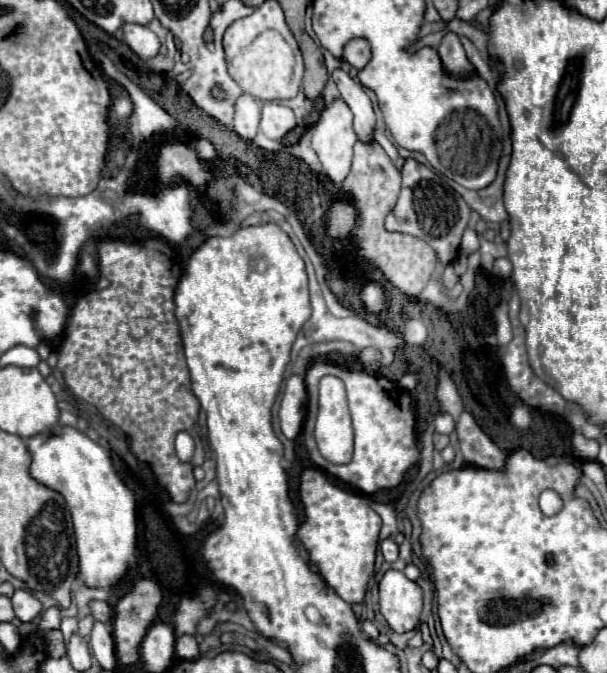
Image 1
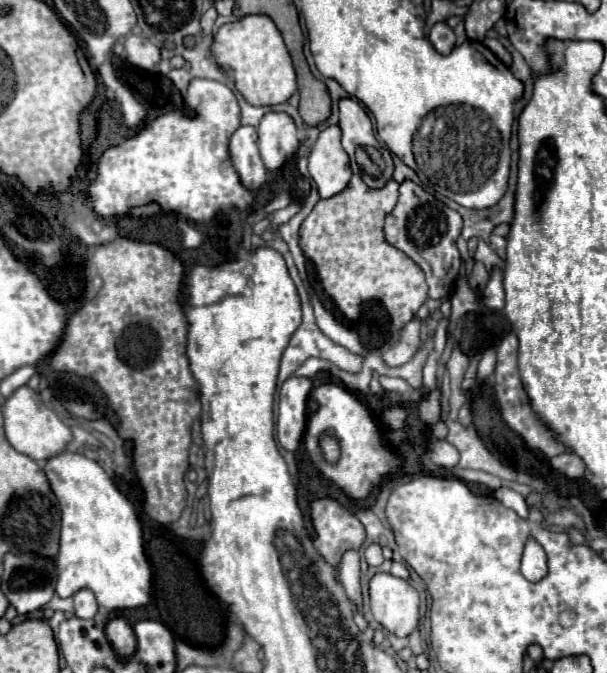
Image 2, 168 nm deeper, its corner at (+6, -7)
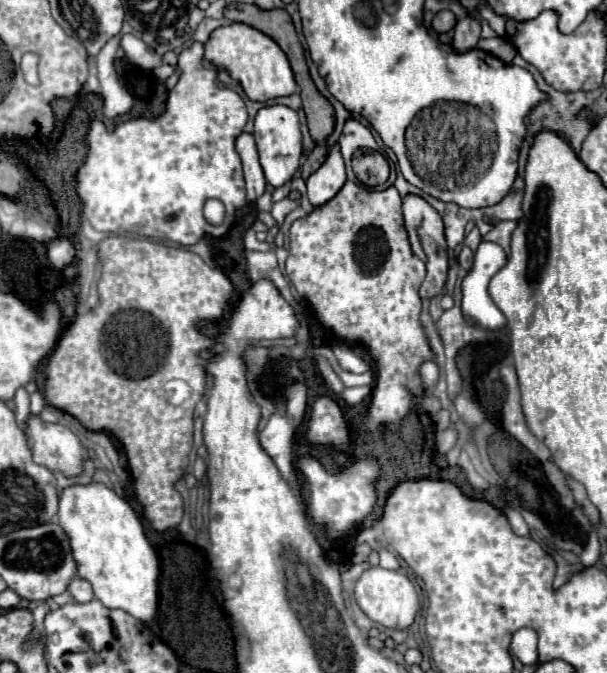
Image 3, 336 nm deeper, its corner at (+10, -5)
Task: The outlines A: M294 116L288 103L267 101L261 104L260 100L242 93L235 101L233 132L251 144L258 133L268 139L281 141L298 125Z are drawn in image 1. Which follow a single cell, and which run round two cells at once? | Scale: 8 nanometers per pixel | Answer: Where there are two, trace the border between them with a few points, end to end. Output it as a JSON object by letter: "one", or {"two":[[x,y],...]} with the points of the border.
{"A":{"two":[[262,104],[258,125],[260,132]]}}

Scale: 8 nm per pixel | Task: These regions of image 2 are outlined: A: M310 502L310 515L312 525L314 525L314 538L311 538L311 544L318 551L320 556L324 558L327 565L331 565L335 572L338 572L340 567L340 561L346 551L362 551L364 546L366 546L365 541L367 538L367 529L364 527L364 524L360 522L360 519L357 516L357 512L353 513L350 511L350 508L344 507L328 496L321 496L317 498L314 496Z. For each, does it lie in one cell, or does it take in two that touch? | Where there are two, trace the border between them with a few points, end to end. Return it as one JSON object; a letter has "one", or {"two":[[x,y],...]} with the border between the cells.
{"A":"one"}

